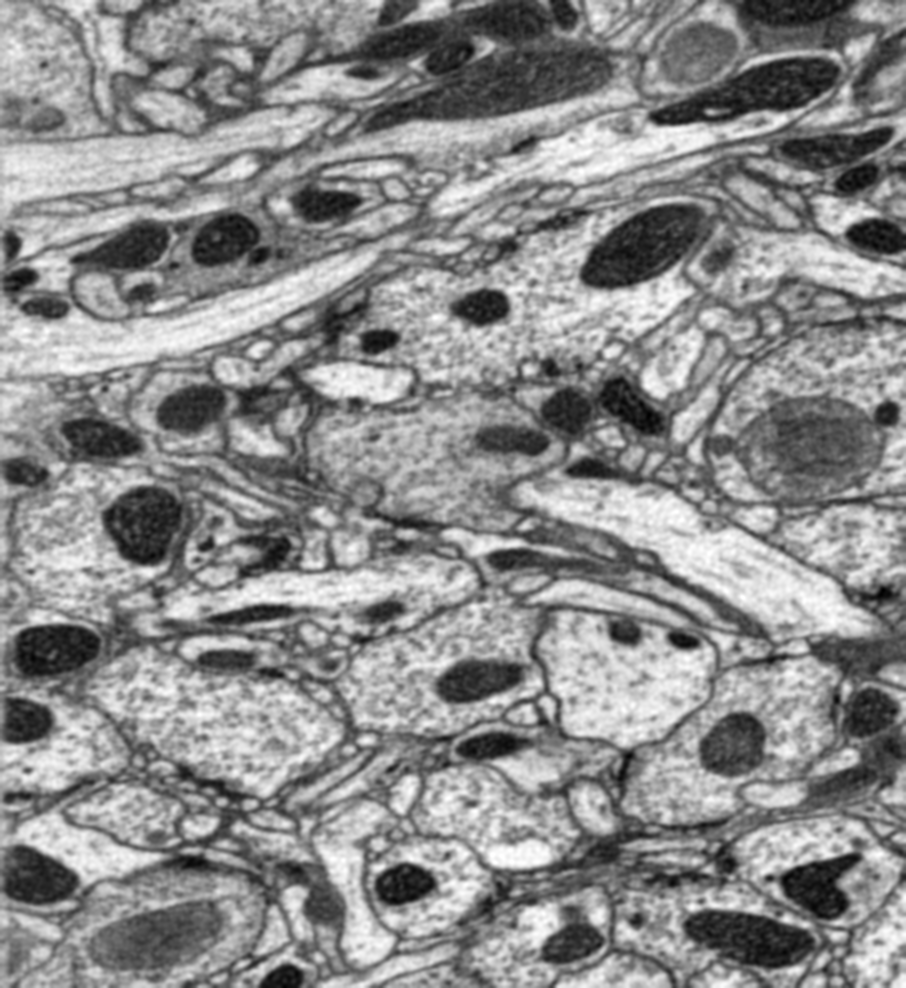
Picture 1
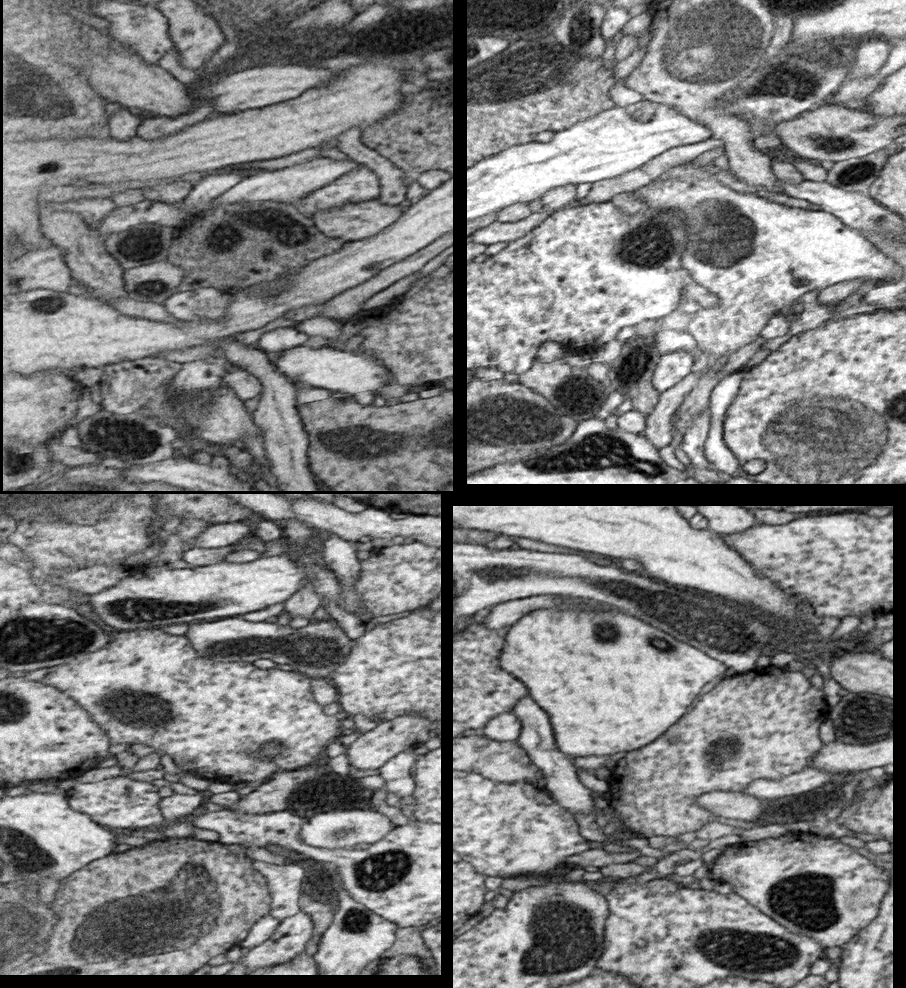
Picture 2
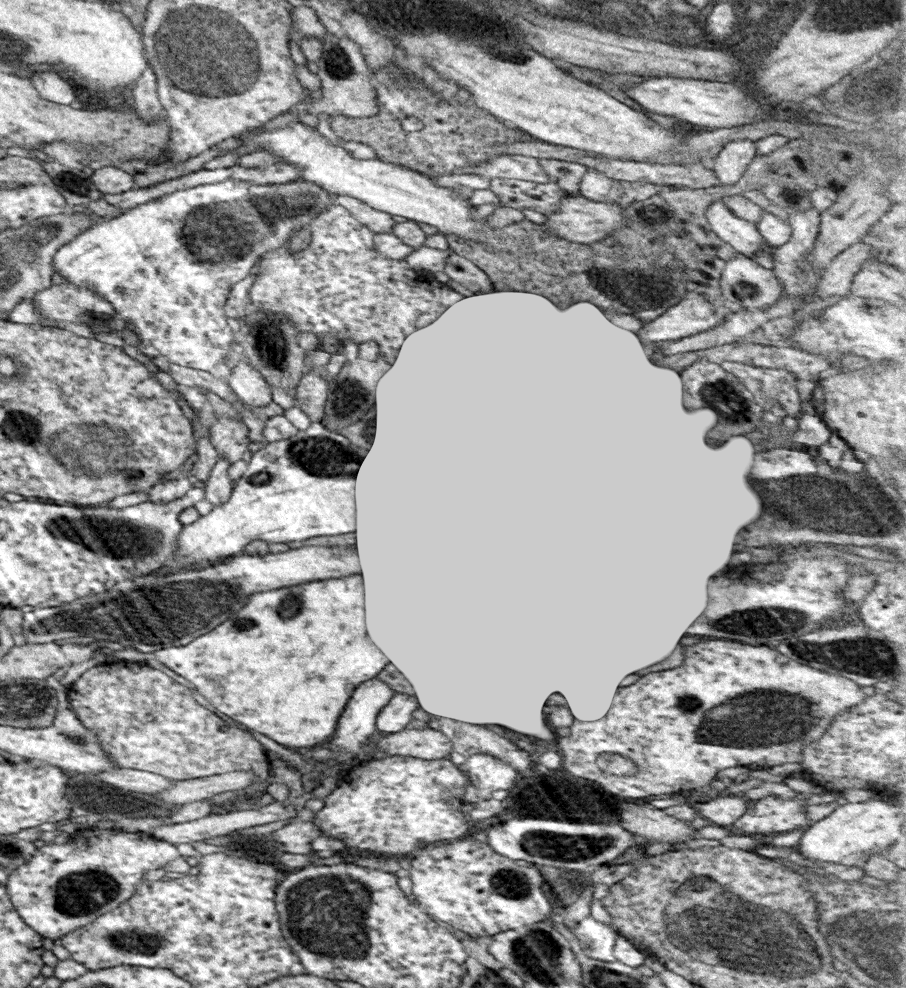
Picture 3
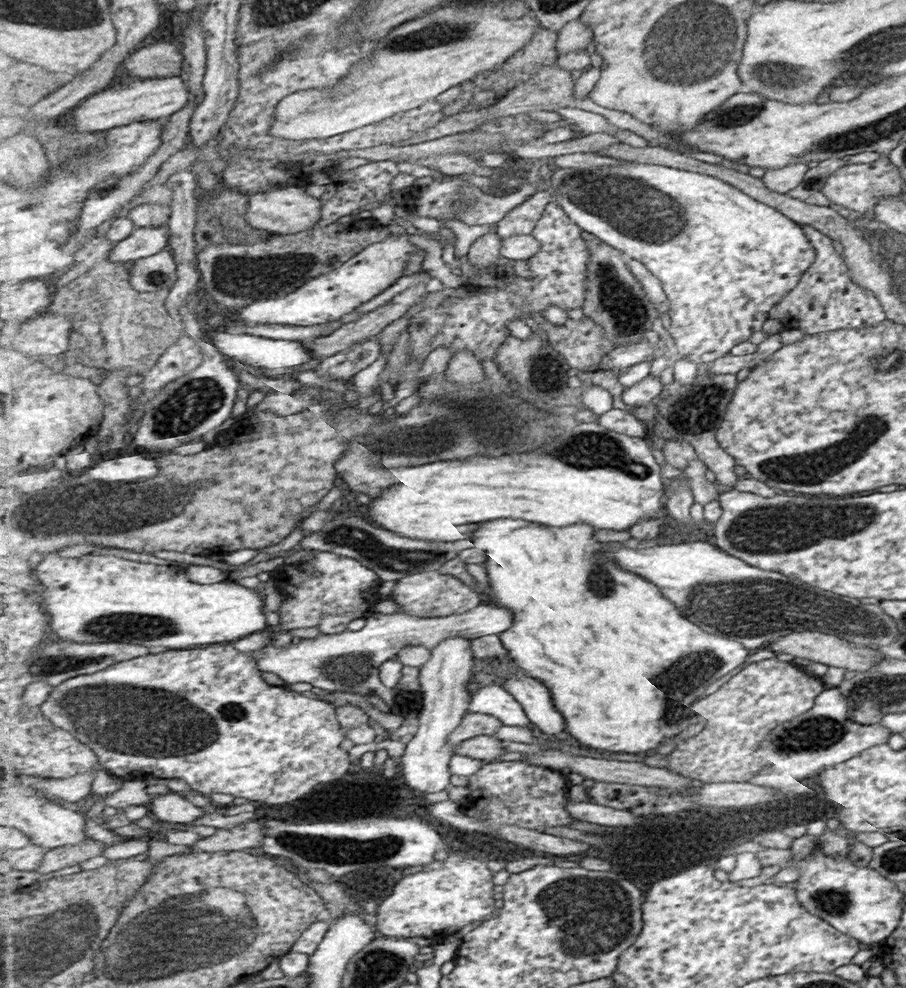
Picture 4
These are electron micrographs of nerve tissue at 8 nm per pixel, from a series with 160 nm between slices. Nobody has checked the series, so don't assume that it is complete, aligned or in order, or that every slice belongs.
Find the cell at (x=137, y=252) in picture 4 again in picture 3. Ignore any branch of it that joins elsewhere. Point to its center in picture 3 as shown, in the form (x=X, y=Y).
(x=745, y=238)

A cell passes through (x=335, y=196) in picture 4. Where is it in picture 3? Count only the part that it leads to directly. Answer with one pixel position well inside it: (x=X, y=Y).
(x=512, y=193)

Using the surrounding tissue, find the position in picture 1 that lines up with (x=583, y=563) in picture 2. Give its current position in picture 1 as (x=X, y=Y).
(x=596, y=551)

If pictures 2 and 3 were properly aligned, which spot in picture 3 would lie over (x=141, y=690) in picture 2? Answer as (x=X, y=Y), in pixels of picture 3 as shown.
(x=752, y=703)

